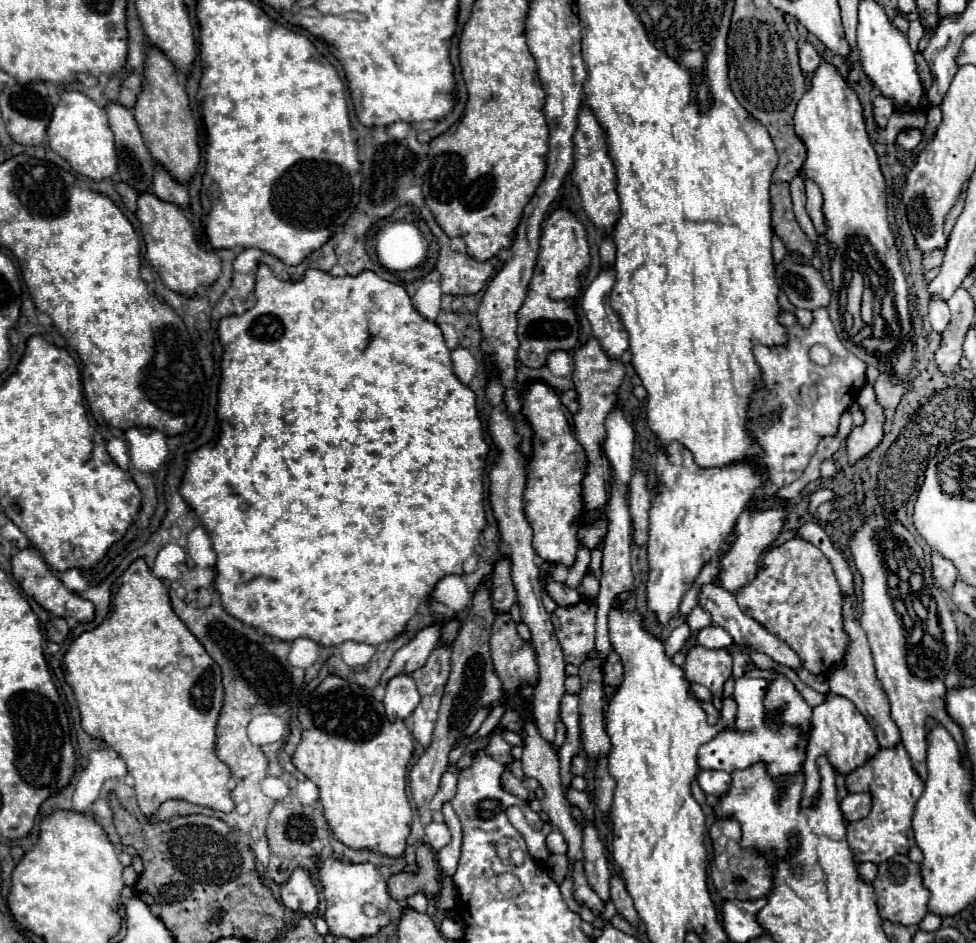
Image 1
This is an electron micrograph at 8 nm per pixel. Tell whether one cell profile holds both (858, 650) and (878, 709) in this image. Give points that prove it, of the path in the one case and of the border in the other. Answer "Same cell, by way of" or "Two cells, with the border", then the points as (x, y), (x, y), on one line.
Same cell, by way of (861, 680)

